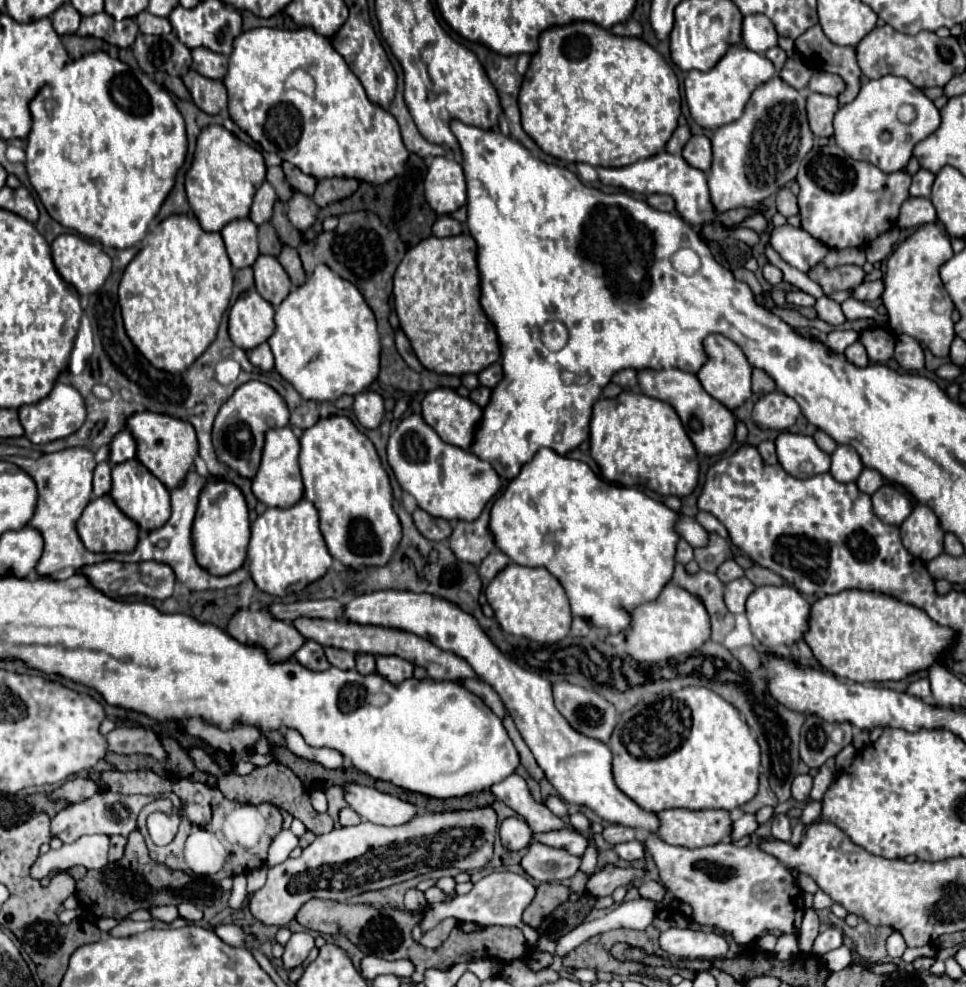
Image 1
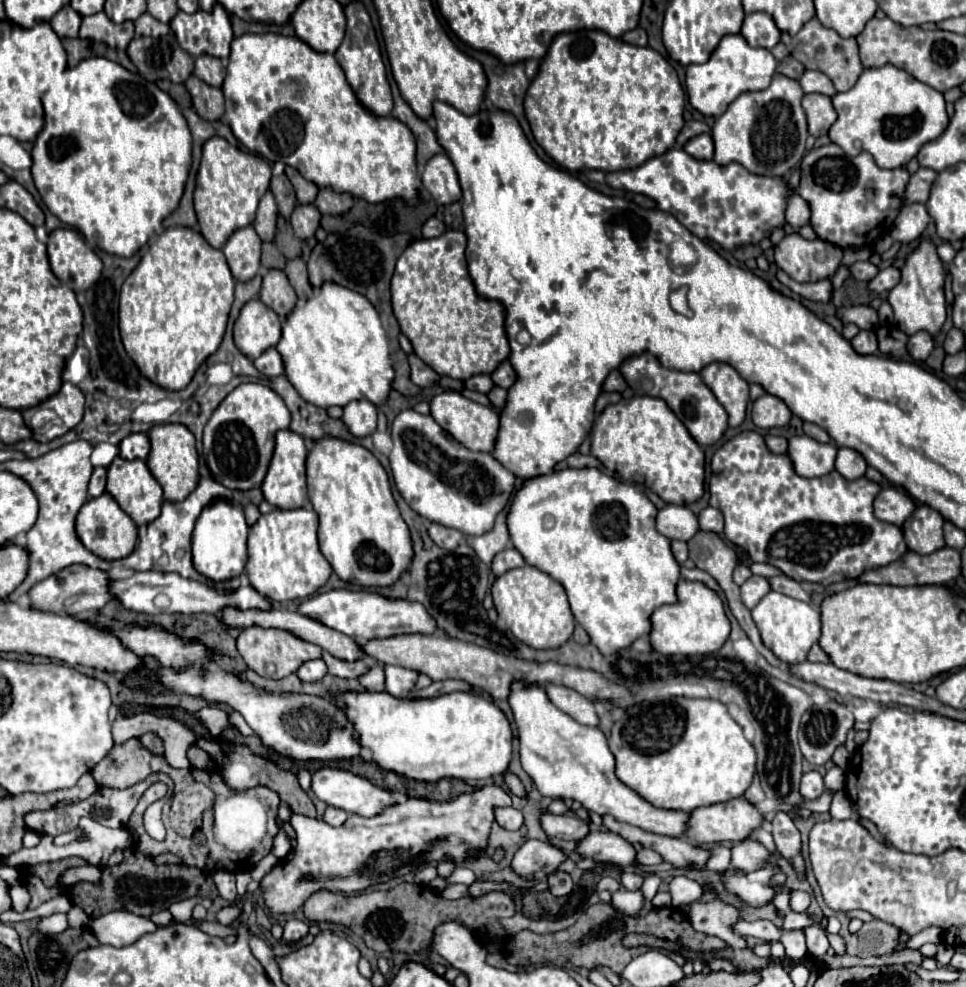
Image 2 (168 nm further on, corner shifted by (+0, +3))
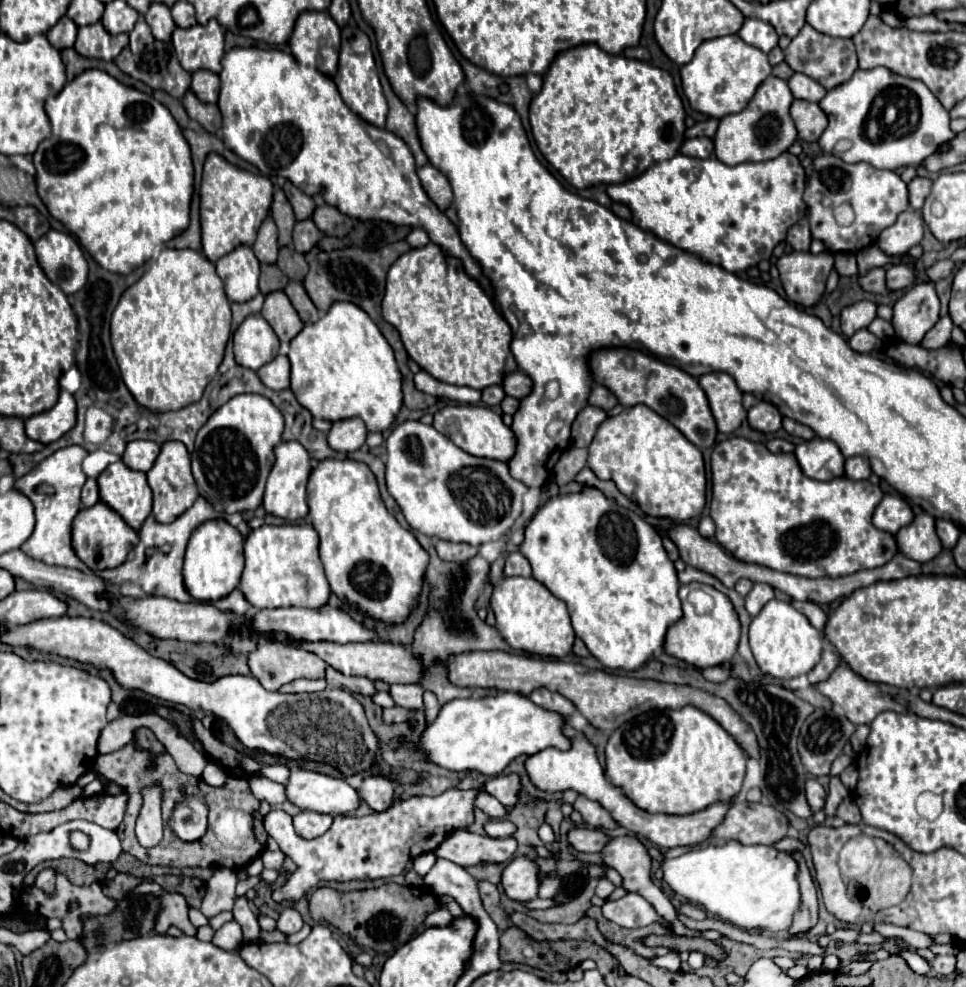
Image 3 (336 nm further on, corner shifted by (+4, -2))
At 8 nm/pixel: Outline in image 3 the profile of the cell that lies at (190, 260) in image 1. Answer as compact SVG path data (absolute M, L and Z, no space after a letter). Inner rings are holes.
M162 249L150 269L122 293L110 321L122 379L138 403L150 411L176 411L202 397L231 336L230 305L216 265L200 251Z

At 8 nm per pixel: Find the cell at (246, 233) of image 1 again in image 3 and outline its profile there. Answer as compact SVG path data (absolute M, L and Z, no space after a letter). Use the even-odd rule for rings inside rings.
M238 245L234 251L216 261L216 271L224 281L230 301L242 303L258 293L260 261L256 259L252 247Z

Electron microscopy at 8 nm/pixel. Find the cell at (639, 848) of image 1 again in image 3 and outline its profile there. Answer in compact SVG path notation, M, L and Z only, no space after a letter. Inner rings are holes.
M728 841L702 851L690 851L676 859L660 863L664 881L694 905L704 907L722 921L742 929L782 931L792 925L792 917L800 905L796 881L796 863L790 853L776 851L766 845L742 845Z

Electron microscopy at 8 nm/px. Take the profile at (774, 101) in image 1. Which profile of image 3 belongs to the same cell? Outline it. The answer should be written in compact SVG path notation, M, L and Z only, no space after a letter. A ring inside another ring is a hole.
M768 77L748 103L748 107L740 113L726 115L720 119L718 131L714 135L714 153L716 159L720 159L726 165L740 165L740 163L760 163L760 161L770 161L786 153L796 137L796 125L790 117L790 105L794 97L784 79L778 77Z

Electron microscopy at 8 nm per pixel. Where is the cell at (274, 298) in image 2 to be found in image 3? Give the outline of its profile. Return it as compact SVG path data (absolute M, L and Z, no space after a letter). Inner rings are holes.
M272 291L266 295L264 299L264 307L262 307L262 317L272 325L274 333L278 335L282 347L280 351L286 353L288 351L288 343L290 339L302 329L302 319L298 317L298 313L294 311L290 299L286 297L284 291Z

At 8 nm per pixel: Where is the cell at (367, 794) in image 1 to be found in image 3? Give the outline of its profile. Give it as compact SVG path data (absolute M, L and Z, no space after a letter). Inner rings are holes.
M292 769L286 795L300 809L328 813L332 817L346 815L360 807L360 793L344 779L322 775L306 769Z

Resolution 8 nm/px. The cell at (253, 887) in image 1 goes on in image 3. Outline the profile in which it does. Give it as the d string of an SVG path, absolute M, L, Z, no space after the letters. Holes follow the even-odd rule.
M238 897L234 903L234 919L242 927L244 933L244 943L256 943L260 939L260 925L254 913L250 911L248 897Z

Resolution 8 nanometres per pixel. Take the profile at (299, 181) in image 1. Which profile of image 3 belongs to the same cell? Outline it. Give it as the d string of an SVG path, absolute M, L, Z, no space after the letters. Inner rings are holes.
M290 181L284 183L284 191L286 191L286 197L290 199L290 205L294 207L296 219L308 219L316 207L314 199L308 197L306 193L302 193L298 187L294 187Z

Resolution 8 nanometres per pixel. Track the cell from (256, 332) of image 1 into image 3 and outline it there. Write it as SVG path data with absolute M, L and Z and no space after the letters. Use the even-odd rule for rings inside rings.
M248 315L234 333L236 363L256 371L278 355L280 341L262 315Z

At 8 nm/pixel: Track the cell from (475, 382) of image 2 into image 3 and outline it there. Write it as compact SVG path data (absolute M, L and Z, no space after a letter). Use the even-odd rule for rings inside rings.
M490 385L486 389L482 389L482 403L492 407L492 405L498 405L500 401L504 399L504 391L500 385Z

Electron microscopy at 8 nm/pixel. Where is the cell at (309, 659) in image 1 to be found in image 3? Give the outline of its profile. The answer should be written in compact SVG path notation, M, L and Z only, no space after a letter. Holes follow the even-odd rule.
M296 679L292 683L286 683L280 687L282 693L314 693L322 691L326 687L324 679Z

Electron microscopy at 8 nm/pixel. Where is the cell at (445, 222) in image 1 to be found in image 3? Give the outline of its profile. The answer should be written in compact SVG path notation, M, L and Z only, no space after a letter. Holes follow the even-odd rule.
M418 227L418 229L412 229L412 233L408 235L408 243L412 247L424 247L424 245L430 243L430 237L428 237L428 233L424 229Z

